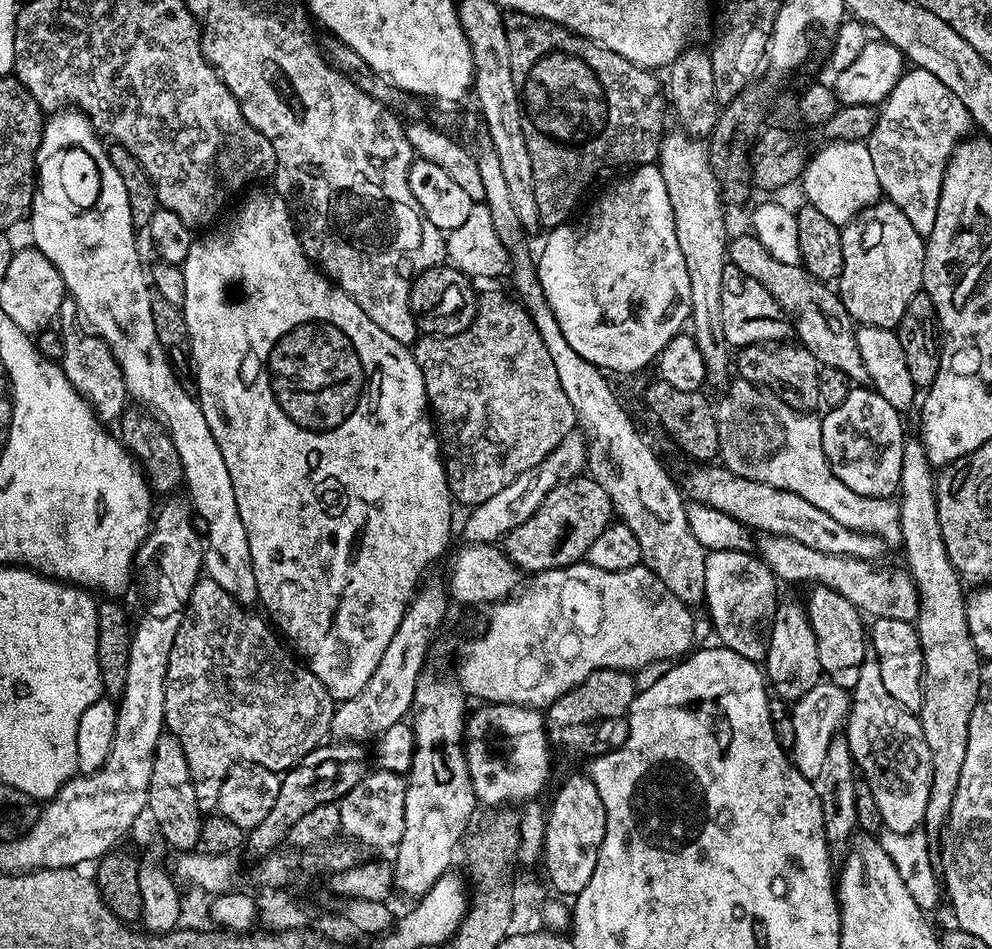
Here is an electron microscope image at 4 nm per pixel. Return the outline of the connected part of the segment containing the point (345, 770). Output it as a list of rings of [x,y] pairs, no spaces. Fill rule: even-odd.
[[[330,742],[313,748],[292,769],[281,777],[278,798],[270,814],[266,814],[263,824],[257,824],[246,836],[247,851],[257,852],[257,857],[263,858],[275,853],[276,848],[288,839],[288,832],[303,815],[320,805],[340,801],[350,792],[368,772],[366,767],[366,750],[363,743]]]

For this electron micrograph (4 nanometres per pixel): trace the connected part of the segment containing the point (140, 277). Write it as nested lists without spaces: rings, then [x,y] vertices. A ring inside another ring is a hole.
[[[61,110],[47,117],[44,125],[44,137],[40,139],[40,145],[36,151],[36,193],[32,199],[31,220],[31,243],[39,252],[46,254],[46,258],[50,258],[50,262],[56,267],[58,274],[62,274],[67,295],[77,304],[77,310],[82,317],[83,323],[88,323],[93,328],[91,331],[103,337],[105,343],[111,348],[113,355],[116,356],[116,360],[121,366],[127,395],[133,401],[136,399],[140,403],[137,405],[143,406],[149,413],[154,414],[156,419],[167,428],[170,438],[178,450],[178,458],[182,458],[182,470],[184,471],[184,484],[186,485],[187,496],[192,500],[195,515],[199,519],[200,516],[204,519],[204,526],[202,525],[202,528],[206,533],[206,547],[204,549],[203,571],[206,573],[207,579],[218,582],[218,586],[222,586],[222,590],[226,590],[226,594],[230,594],[238,603],[245,606],[252,606],[252,603],[255,605],[258,600],[258,589],[256,587],[255,568],[252,565],[250,542],[246,536],[246,526],[242,526],[238,502],[234,498],[234,486],[230,482],[230,470],[226,470],[226,458],[222,458],[222,450],[218,450],[218,442],[214,442],[214,434],[206,422],[206,414],[200,408],[199,399],[193,393],[191,396],[180,385],[180,380],[176,377],[179,376],[177,369],[173,368],[171,362],[168,361],[168,355],[162,346],[162,342],[158,342],[158,330],[154,330],[154,310],[152,309],[154,292],[153,289],[148,289],[150,276],[146,268],[144,272],[144,264],[140,261],[140,252],[136,249],[136,235],[138,235],[138,232],[132,222],[130,198],[126,198],[126,186],[122,183],[122,174],[118,174],[118,170],[114,170],[114,162],[108,156],[108,148],[105,141],[101,139],[96,129],[92,127],[92,121],[79,110]]]

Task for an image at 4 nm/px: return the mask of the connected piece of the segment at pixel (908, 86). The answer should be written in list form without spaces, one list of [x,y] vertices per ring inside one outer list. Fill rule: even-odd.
[[[915,66],[905,71],[879,109],[876,125],[866,141],[870,162],[874,162],[881,193],[906,214],[910,226],[920,236],[927,238],[934,230],[944,171],[954,145],[969,135],[968,128],[970,117],[966,106],[934,74]]]

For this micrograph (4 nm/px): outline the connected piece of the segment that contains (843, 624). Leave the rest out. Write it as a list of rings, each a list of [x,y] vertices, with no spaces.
[[[823,586],[811,589],[813,592],[806,599],[808,621],[814,630],[814,638],[818,646],[820,670],[825,677],[832,679],[831,683],[837,688],[852,690],[860,676],[864,663],[864,648],[866,652],[866,624],[862,614],[842,594]]]

